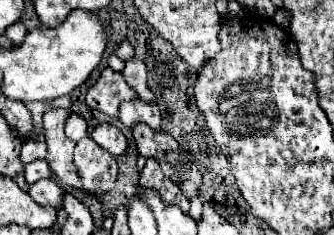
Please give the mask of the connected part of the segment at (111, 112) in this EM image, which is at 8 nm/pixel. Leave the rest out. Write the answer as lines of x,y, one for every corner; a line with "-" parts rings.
105,67
101,71
101,77
97,79
97,83
93,87
89,87
87,91
87,105
91,109
97,109
109,117
115,117
119,111
119,103
135,99
137,93
125,83
123,75

